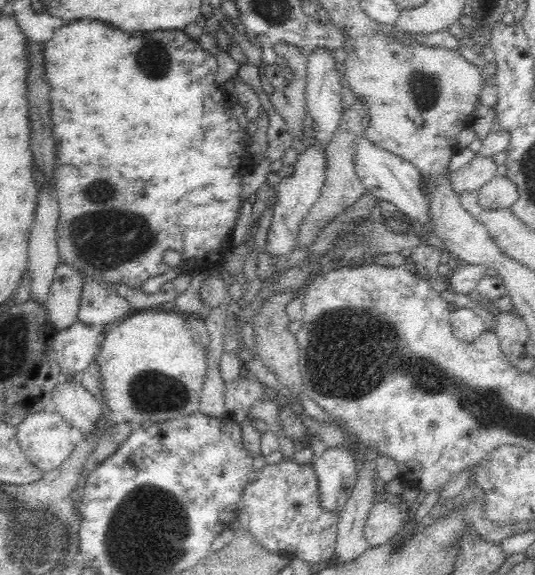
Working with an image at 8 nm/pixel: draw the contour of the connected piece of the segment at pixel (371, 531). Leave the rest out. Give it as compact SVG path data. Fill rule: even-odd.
M385 492L385 501L377 502L369 512L364 540L370 547L377 547L388 542L401 530L408 516L404 508Z

